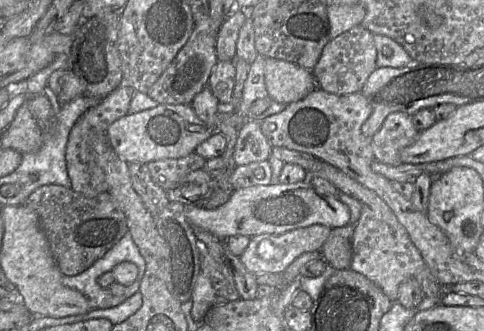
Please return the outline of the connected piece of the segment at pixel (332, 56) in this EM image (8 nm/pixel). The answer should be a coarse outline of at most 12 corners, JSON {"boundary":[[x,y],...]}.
{"boundary":[[357,25],[323,48],[312,72],[335,95],[361,92],[377,68],[374,34]]}

